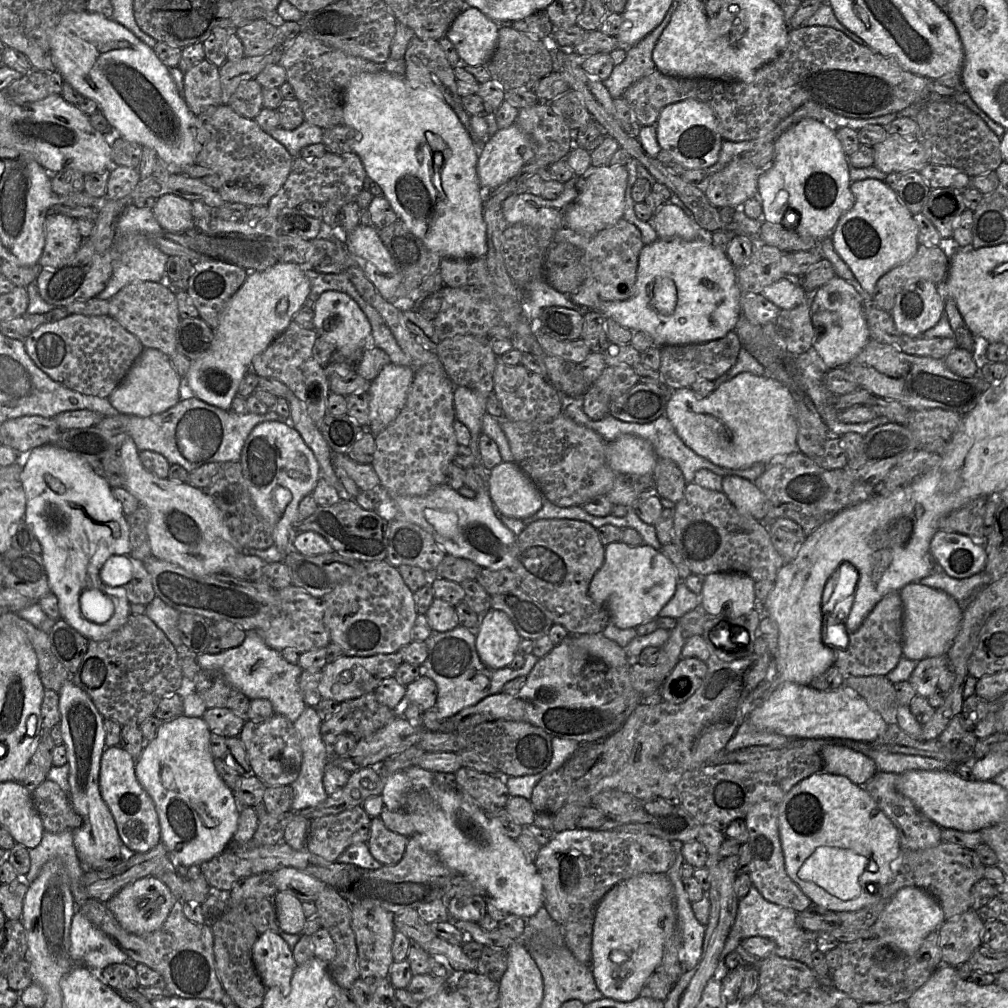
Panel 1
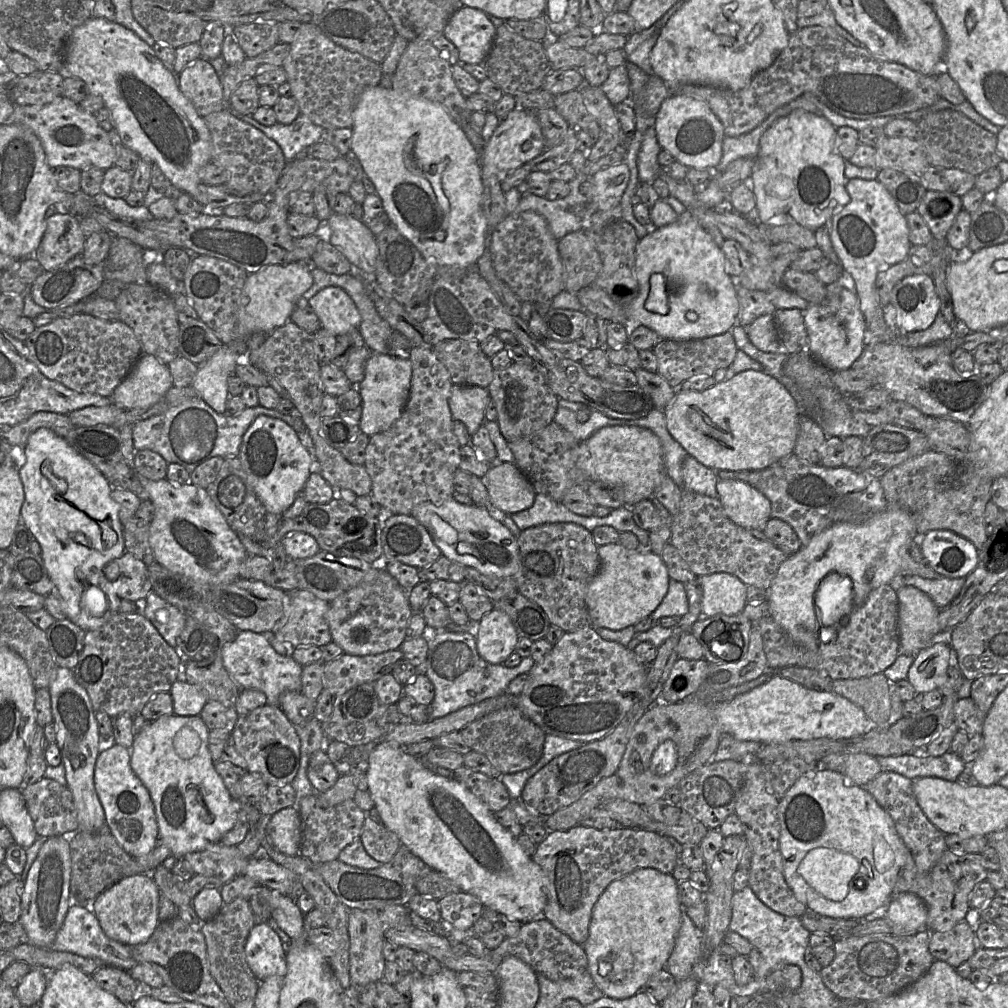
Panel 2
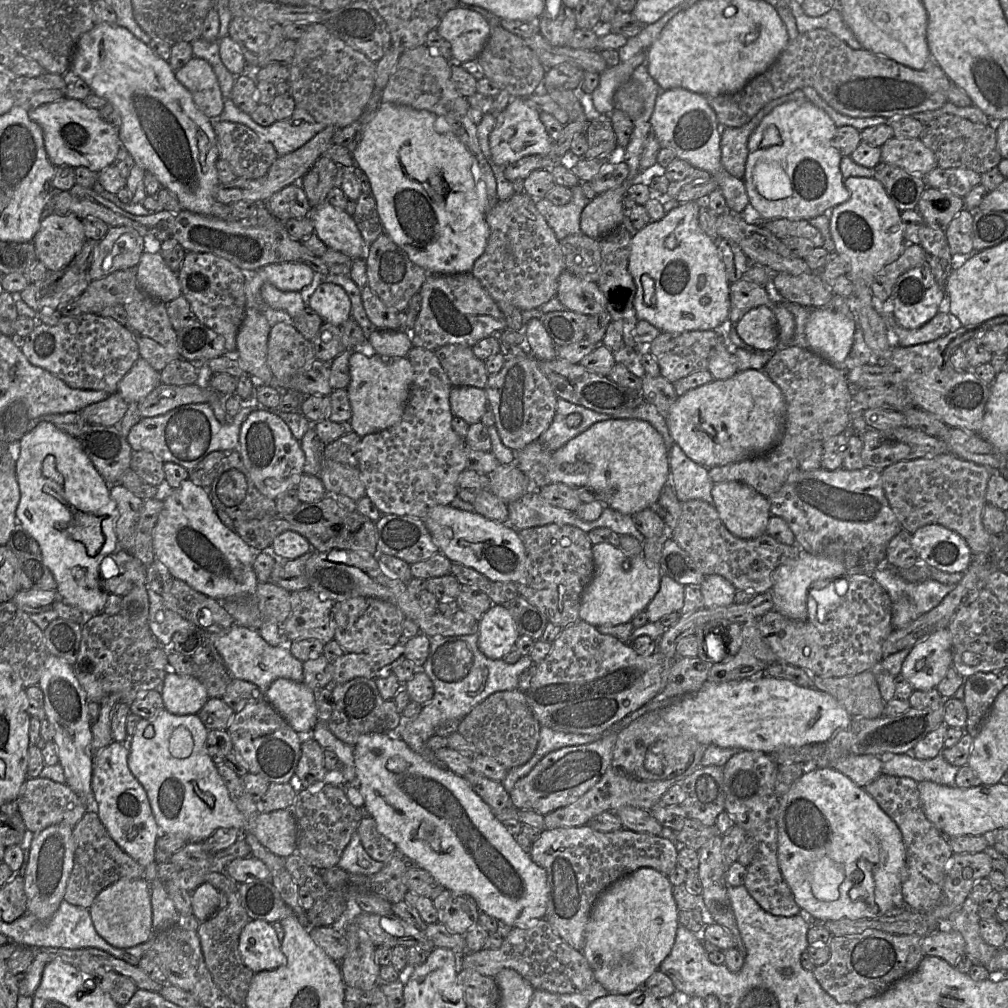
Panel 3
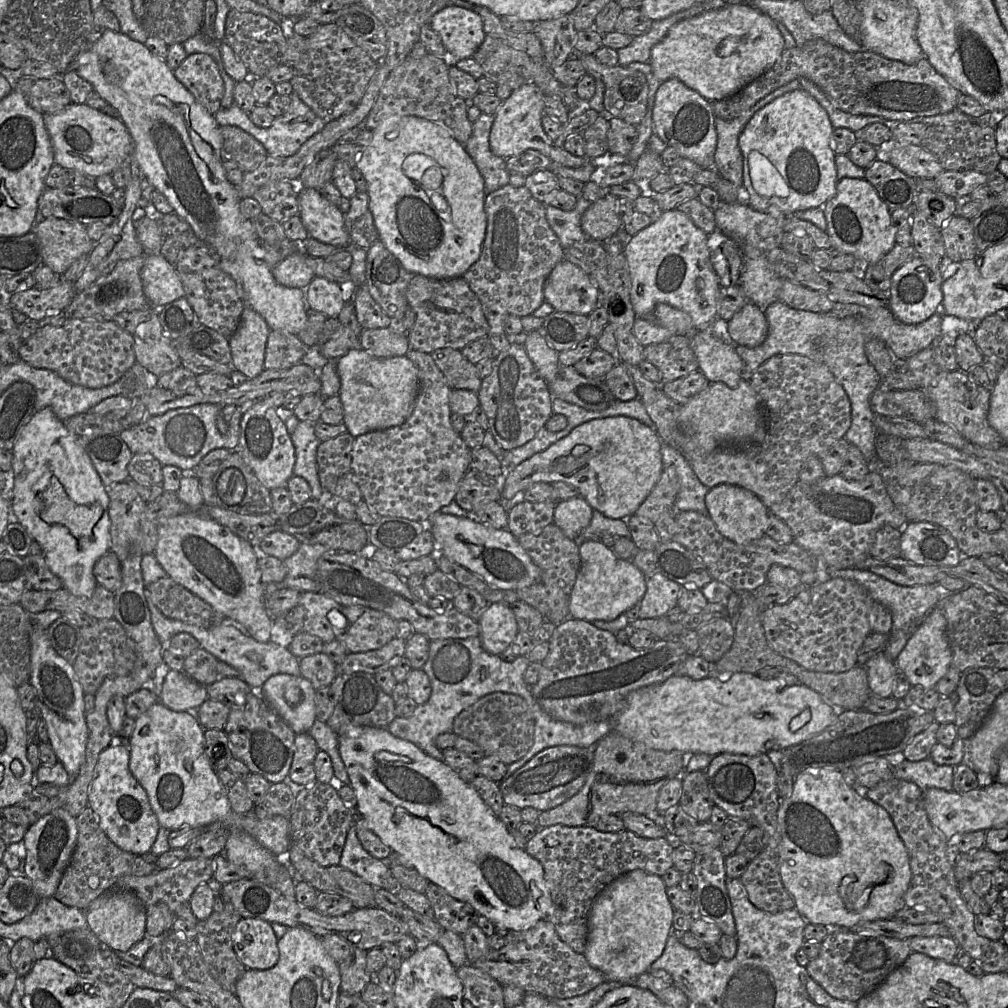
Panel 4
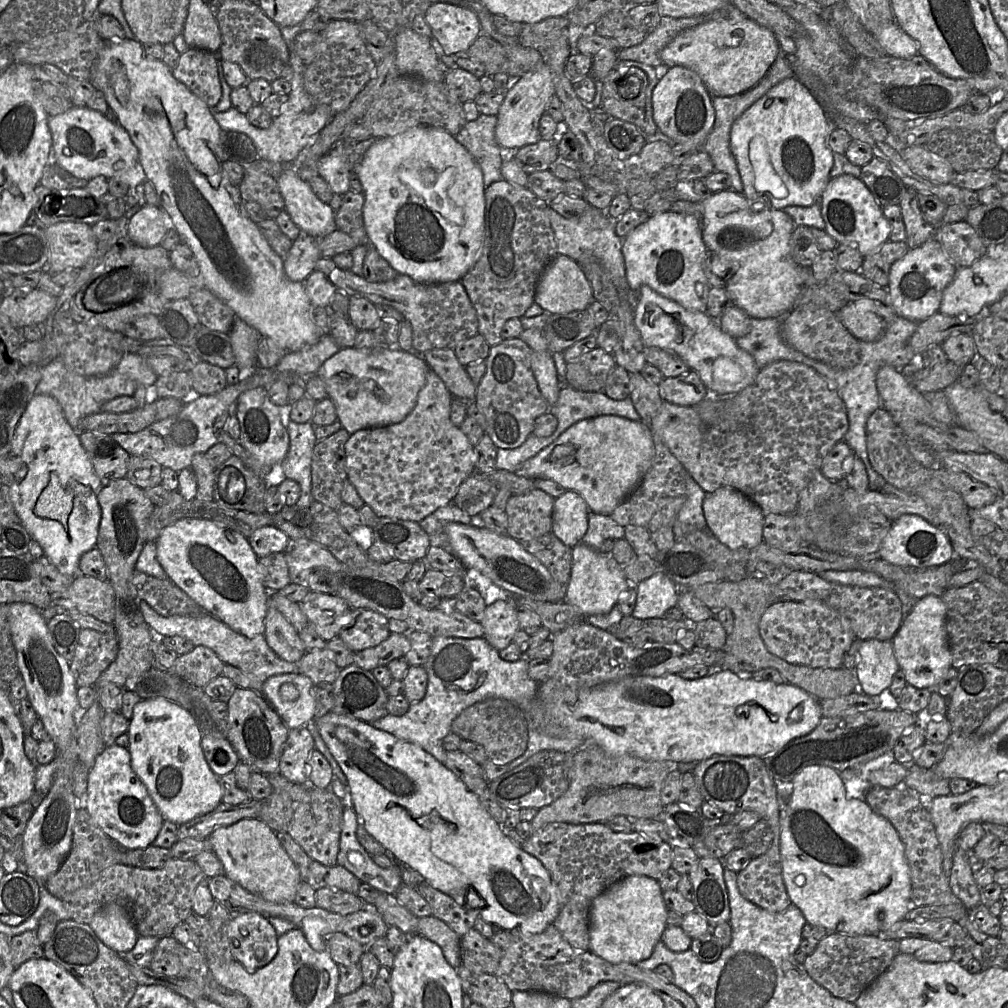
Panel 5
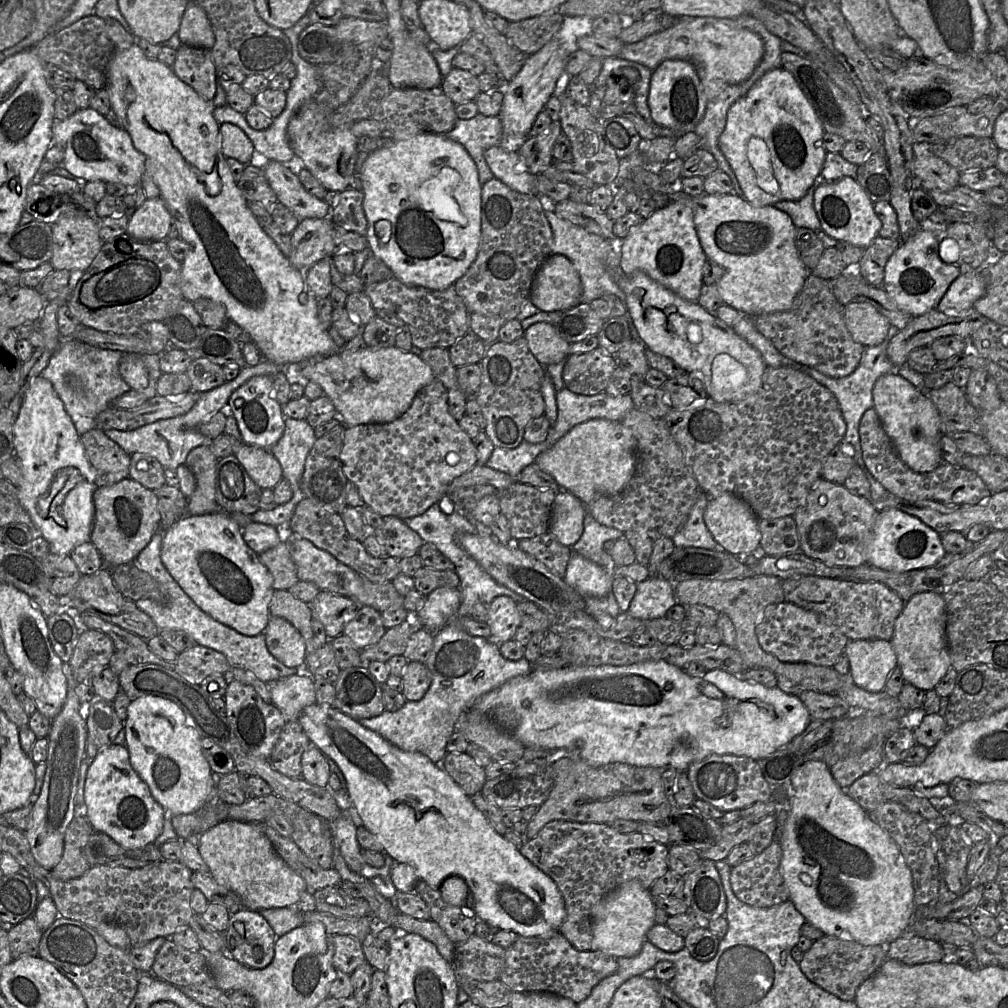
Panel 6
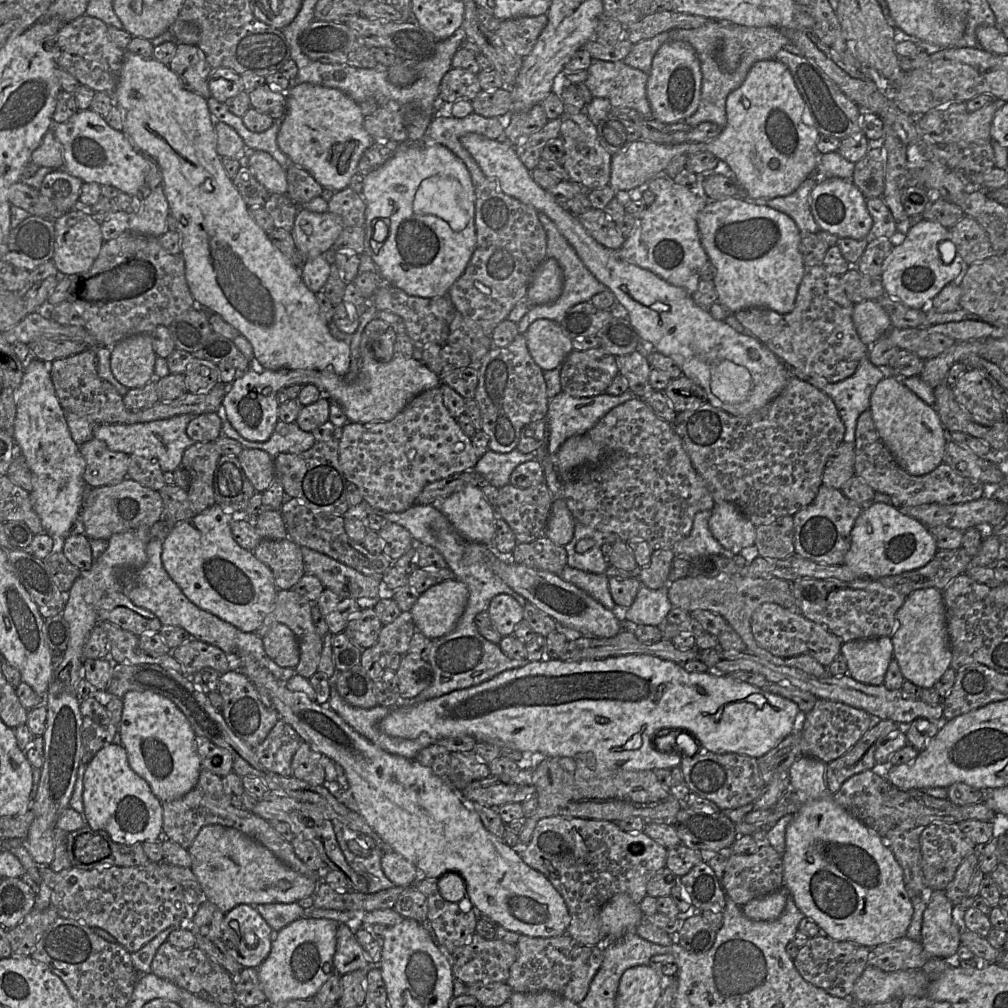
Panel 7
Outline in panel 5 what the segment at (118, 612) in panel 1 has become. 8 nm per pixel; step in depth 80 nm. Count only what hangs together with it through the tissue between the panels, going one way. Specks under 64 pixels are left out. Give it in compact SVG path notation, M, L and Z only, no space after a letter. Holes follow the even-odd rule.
M35 394L29 401L12 441L16 473L10 484L10 498L21 524L42 547L46 557L58 570L72 578L79 574L81 556L96 547L101 508L97 495L102 483L83 448L79 433L66 420L58 401L52 396Z

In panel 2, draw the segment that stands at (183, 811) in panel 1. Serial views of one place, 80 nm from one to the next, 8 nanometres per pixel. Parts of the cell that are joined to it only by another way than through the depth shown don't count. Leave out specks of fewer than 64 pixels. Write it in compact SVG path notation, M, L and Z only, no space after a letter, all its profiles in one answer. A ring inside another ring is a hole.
M165 715L151 721L135 735L130 750L131 768L149 791L154 803L159 838L178 860L187 853L201 851L210 844L218 843L238 819L239 803L231 797L214 767L208 737L209 730L199 715ZM183 727L194 730L200 739L197 754L189 759L178 756L173 747L173 738Z

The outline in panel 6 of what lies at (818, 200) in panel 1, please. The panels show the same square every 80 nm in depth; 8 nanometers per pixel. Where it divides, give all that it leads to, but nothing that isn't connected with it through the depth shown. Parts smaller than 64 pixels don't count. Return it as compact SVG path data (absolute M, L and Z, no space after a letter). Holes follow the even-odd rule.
M783 67L772 69L766 72L747 92L747 94L738 99L729 109L727 121L722 134L719 137L719 148L729 162L736 178L738 179L744 193L744 199L754 206L774 205L782 200L798 200L802 198L813 185L819 176L827 151L823 145L823 135L825 130L813 106L805 97L798 86L793 75Z

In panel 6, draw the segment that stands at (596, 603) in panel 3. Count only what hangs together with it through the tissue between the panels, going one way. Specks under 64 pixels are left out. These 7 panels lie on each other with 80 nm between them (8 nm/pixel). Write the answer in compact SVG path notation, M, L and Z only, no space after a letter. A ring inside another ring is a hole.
M571 550L564 581L582 597L603 597L612 590L614 574Z

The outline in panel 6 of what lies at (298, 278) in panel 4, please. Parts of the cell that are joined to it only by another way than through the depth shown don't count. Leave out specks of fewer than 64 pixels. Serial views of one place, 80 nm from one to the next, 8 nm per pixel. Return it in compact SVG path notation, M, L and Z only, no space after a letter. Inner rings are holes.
M330 217L306 218L299 222L291 234L292 251L288 259L304 273L325 257L331 257L335 224Z

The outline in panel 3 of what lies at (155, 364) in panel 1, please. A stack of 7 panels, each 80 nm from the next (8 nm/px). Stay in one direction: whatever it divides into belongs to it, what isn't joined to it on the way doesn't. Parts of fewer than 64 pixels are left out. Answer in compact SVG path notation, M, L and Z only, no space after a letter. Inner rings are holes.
M139 357L130 371L119 382L115 393L129 404L139 403L160 384L160 372Z

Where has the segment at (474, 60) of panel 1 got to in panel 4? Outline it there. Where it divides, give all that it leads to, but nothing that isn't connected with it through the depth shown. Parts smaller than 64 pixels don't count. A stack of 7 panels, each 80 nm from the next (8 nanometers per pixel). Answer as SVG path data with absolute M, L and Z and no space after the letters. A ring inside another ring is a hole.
M454 5L437 12L429 25L440 36L454 63L472 58L486 36L479 14Z

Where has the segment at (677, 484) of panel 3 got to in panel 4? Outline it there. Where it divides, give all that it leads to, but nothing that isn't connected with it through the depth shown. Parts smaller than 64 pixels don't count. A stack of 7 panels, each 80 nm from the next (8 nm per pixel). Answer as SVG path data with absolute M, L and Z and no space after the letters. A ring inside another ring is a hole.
M661 445L663 465L673 465L679 478L680 490L673 506L673 515L677 517L681 512L696 511L708 516L705 497L709 488L703 485L686 458L672 446Z

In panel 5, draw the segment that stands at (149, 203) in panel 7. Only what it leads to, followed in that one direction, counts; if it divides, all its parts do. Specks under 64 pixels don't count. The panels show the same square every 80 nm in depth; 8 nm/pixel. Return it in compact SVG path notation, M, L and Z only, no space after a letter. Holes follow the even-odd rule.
M146 204L128 222L127 237L142 247L160 245L168 232L163 216L161 206Z

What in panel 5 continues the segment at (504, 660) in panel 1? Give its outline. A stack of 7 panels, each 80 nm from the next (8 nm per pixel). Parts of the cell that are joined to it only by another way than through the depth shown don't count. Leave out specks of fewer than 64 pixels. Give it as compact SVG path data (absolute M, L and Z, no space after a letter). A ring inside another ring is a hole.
M502 599L486 606L480 623L484 629L483 637L498 651L506 648L520 629L513 603Z

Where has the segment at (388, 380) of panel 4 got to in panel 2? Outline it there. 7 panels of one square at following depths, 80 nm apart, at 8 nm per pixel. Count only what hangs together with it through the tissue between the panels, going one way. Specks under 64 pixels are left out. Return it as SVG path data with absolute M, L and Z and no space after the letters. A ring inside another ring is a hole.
M373 354L366 362L365 375L357 389L362 398L359 428L373 436L389 429L401 416L407 403L412 377L412 364L406 357L390 354Z

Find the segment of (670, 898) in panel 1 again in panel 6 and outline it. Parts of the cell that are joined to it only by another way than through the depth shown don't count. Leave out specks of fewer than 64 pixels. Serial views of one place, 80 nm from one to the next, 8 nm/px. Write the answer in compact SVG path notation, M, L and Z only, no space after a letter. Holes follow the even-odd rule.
M629 880L624 882L623 884L616 887L614 890L606 894L603 898L601 898L591 909L591 928L592 928L592 949L605 953L614 958L620 957L633 957L636 956L642 948L642 945L645 941L648 941L646 938L647 932L656 924L655 916L656 916L656 905L653 896L650 893L649 889L646 889L642 886L642 884L638 880Z

